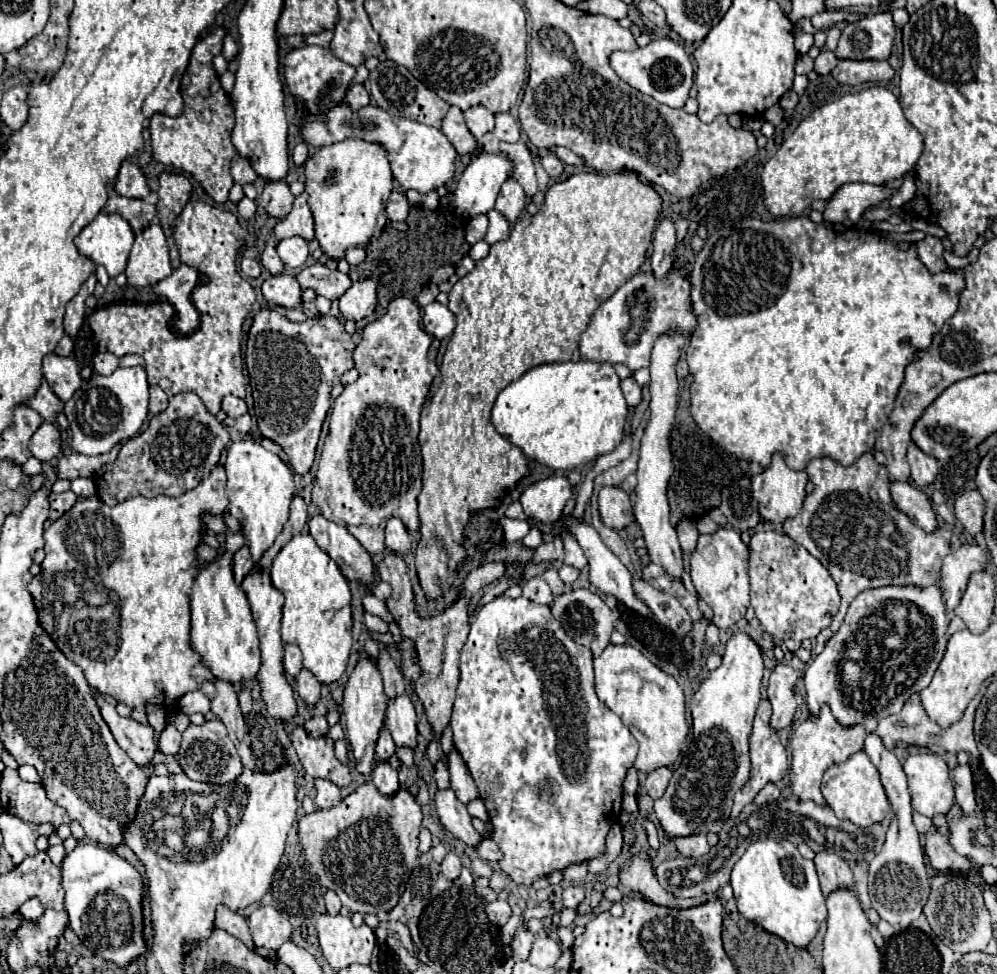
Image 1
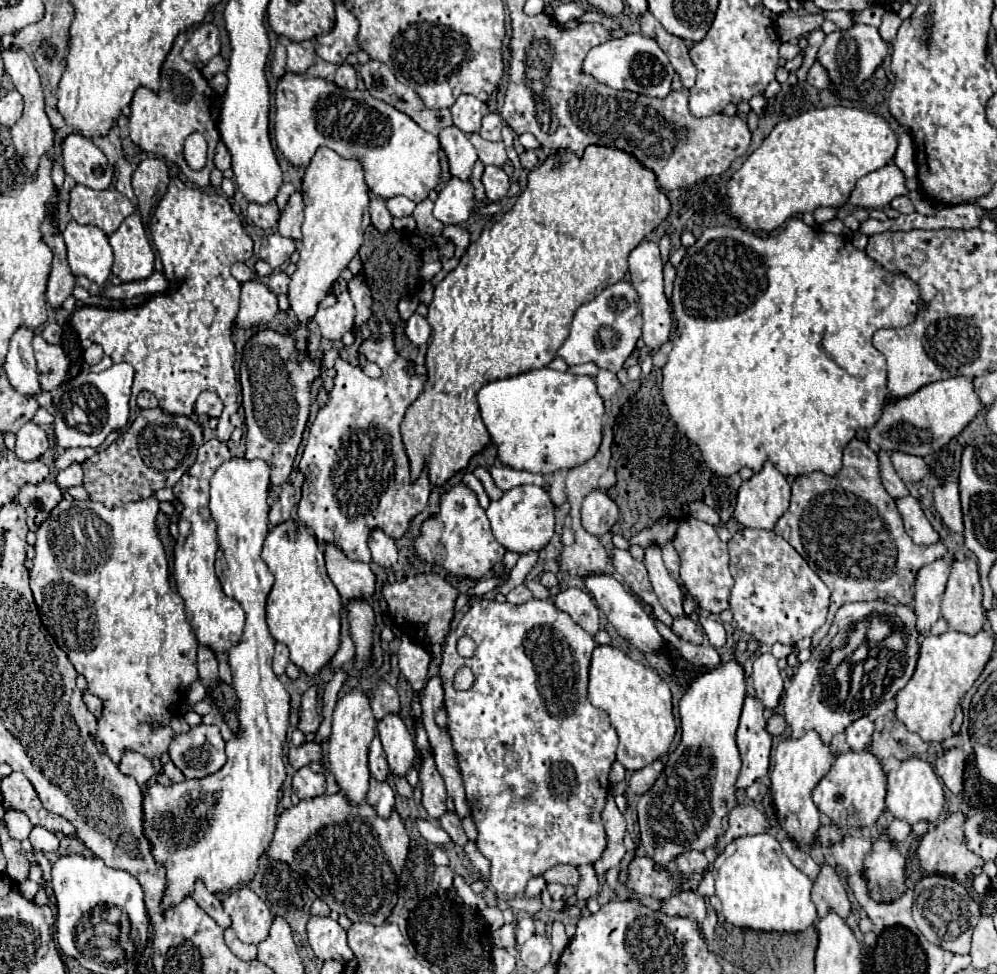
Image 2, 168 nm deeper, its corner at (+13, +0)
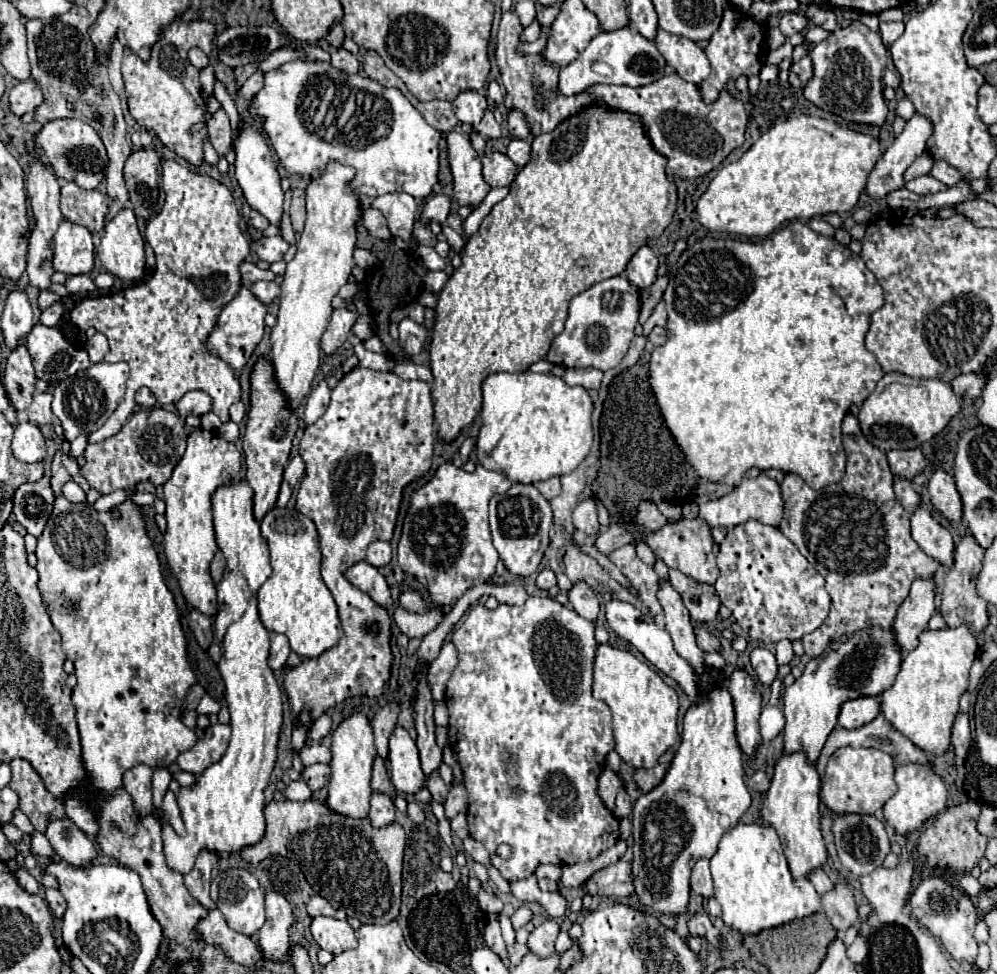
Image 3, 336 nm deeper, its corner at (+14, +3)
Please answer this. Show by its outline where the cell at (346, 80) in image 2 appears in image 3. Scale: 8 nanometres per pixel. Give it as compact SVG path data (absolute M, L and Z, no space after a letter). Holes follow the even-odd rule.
M338 48L338 50L332 52L332 64L334 64L334 68L338 68L338 70L342 70L342 72L346 72L346 74L354 74L354 72L360 70L358 58L352 56L352 54L350 54L348 50L344 50L344 48Z

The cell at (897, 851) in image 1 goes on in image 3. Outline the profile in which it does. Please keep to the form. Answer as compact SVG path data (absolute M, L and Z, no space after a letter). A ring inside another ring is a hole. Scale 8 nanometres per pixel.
M862 696L856 700L846 700L840 706L838 714L838 726L842 728L860 728L862 724L868 724L874 720L880 712L880 704L874 696Z

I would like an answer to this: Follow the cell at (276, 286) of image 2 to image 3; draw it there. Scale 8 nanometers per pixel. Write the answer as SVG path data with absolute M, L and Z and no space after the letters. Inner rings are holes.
M254 282L250 286L250 292L262 302L262 304L270 304L278 294L280 294L280 288L276 282Z

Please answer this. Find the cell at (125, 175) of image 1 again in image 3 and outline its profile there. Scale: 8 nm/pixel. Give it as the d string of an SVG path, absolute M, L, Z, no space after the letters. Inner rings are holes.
M58 118L44 124L44 128L34 138L36 148L46 156L48 164L52 166L58 178L68 182L76 182L80 188L92 190L104 180L104 166L106 166L106 150L100 136L94 128L76 118Z

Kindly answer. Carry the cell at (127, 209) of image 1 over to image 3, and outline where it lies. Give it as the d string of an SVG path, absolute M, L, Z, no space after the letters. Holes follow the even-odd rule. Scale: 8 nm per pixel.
M62 182L60 210L66 220L96 234L96 240L106 226L106 194L98 190L84 190L74 182Z

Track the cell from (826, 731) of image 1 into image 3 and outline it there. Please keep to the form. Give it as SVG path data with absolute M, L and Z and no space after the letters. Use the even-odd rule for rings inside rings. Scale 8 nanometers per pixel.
M802 752L784 754L778 760L774 768L774 778L764 798L762 818L778 832L794 880L806 878L812 870L822 868L828 862L826 846L820 834L820 814L818 814L820 796L818 792L820 792L820 776L816 768L808 764Z

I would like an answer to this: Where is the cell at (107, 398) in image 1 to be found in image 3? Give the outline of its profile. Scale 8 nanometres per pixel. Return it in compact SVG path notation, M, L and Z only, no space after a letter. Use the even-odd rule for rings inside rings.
M98 362L86 370L76 372L74 376L62 380L54 388L52 410L60 418L68 442L72 442L84 430L88 434L92 434L94 430L98 430L108 420L108 416L118 408L120 400L124 398L126 380L128 380L128 364L126 362L118 362L118 364Z

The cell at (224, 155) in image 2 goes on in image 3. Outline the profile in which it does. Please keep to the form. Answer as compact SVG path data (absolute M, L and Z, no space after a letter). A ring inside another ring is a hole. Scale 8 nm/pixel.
M218 110L212 120L208 122L208 136L210 136L210 142L214 146L214 150L224 156L228 150L230 150L230 144L232 144L232 132L230 132L230 120L226 116L224 110Z

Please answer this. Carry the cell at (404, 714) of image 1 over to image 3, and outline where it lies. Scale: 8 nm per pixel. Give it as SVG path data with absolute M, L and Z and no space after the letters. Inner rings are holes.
M398 726L390 736L390 778L398 792L404 794L416 794L424 788L426 776L420 768L418 748L416 742L410 738L408 730Z

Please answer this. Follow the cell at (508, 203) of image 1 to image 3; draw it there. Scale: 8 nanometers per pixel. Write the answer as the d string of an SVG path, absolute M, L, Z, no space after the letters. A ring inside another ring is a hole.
M486 152L482 156L484 178L492 188L510 186L518 174L518 166L502 152Z

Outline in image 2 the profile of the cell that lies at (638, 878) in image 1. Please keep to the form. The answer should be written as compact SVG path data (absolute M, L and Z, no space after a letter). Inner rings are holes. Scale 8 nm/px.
M693 891L677 893L671 899L661 901L661 911L665 915L679 915L679 917L691 917L699 925L703 923L705 917L705 899Z

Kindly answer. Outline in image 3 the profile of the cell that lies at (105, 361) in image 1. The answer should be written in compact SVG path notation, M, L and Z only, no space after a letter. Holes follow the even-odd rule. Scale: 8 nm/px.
M94 334L88 344L86 344L86 350L90 354L90 360L96 364L96 362L102 362L104 360L104 354L108 352L108 340L104 334Z

